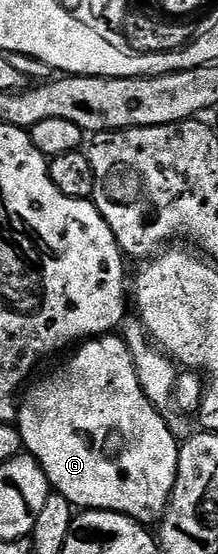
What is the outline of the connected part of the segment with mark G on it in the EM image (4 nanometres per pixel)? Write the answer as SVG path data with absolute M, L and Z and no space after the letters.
M118 337L89 339L69 355L71 358L59 370L38 383L35 381L17 407L16 425L25 453L42 465L51 487L64 495L71 507L83 511L111 510L113 514L126 514L136 522L150 524L153 518L161 519L171 505L178 479L180 442L162 419L163 411L142 391L131 343Z

